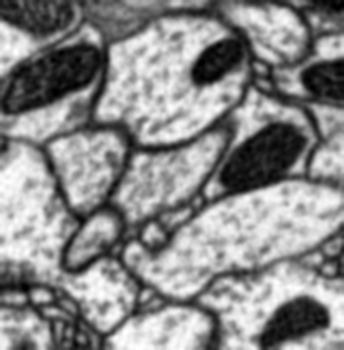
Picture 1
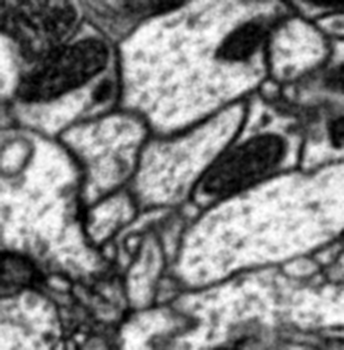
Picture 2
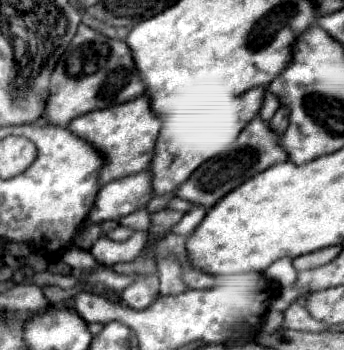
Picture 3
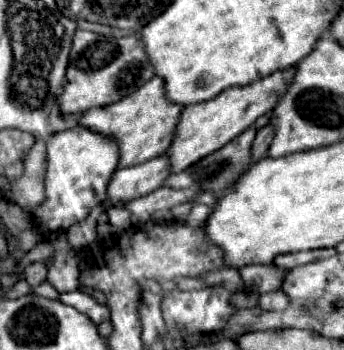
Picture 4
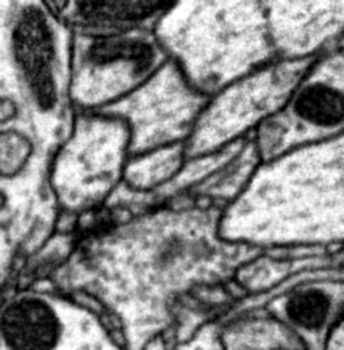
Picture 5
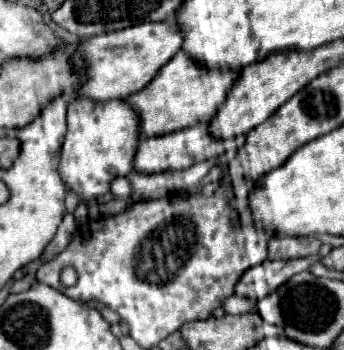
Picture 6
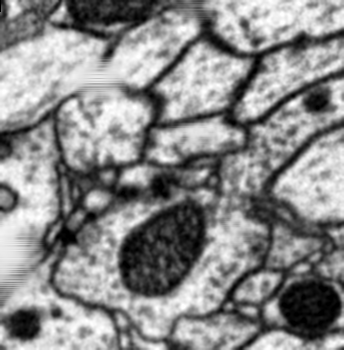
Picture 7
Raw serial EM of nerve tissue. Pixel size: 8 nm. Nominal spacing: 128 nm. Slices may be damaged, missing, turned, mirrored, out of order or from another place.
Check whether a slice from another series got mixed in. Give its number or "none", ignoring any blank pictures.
none

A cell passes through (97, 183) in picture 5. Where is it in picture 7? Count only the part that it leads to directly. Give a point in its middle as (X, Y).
(104, 127)

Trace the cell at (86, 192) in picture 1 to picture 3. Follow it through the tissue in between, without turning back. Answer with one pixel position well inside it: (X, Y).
(127, 134)

